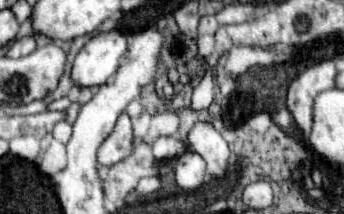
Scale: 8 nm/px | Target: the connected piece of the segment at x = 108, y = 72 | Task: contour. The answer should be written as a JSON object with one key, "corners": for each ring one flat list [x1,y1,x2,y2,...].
{"corners":[[118,30,92,36,72,64,72,80,80,88,94,88,108,82,118,70,118,58,126,50,126,36]]}

